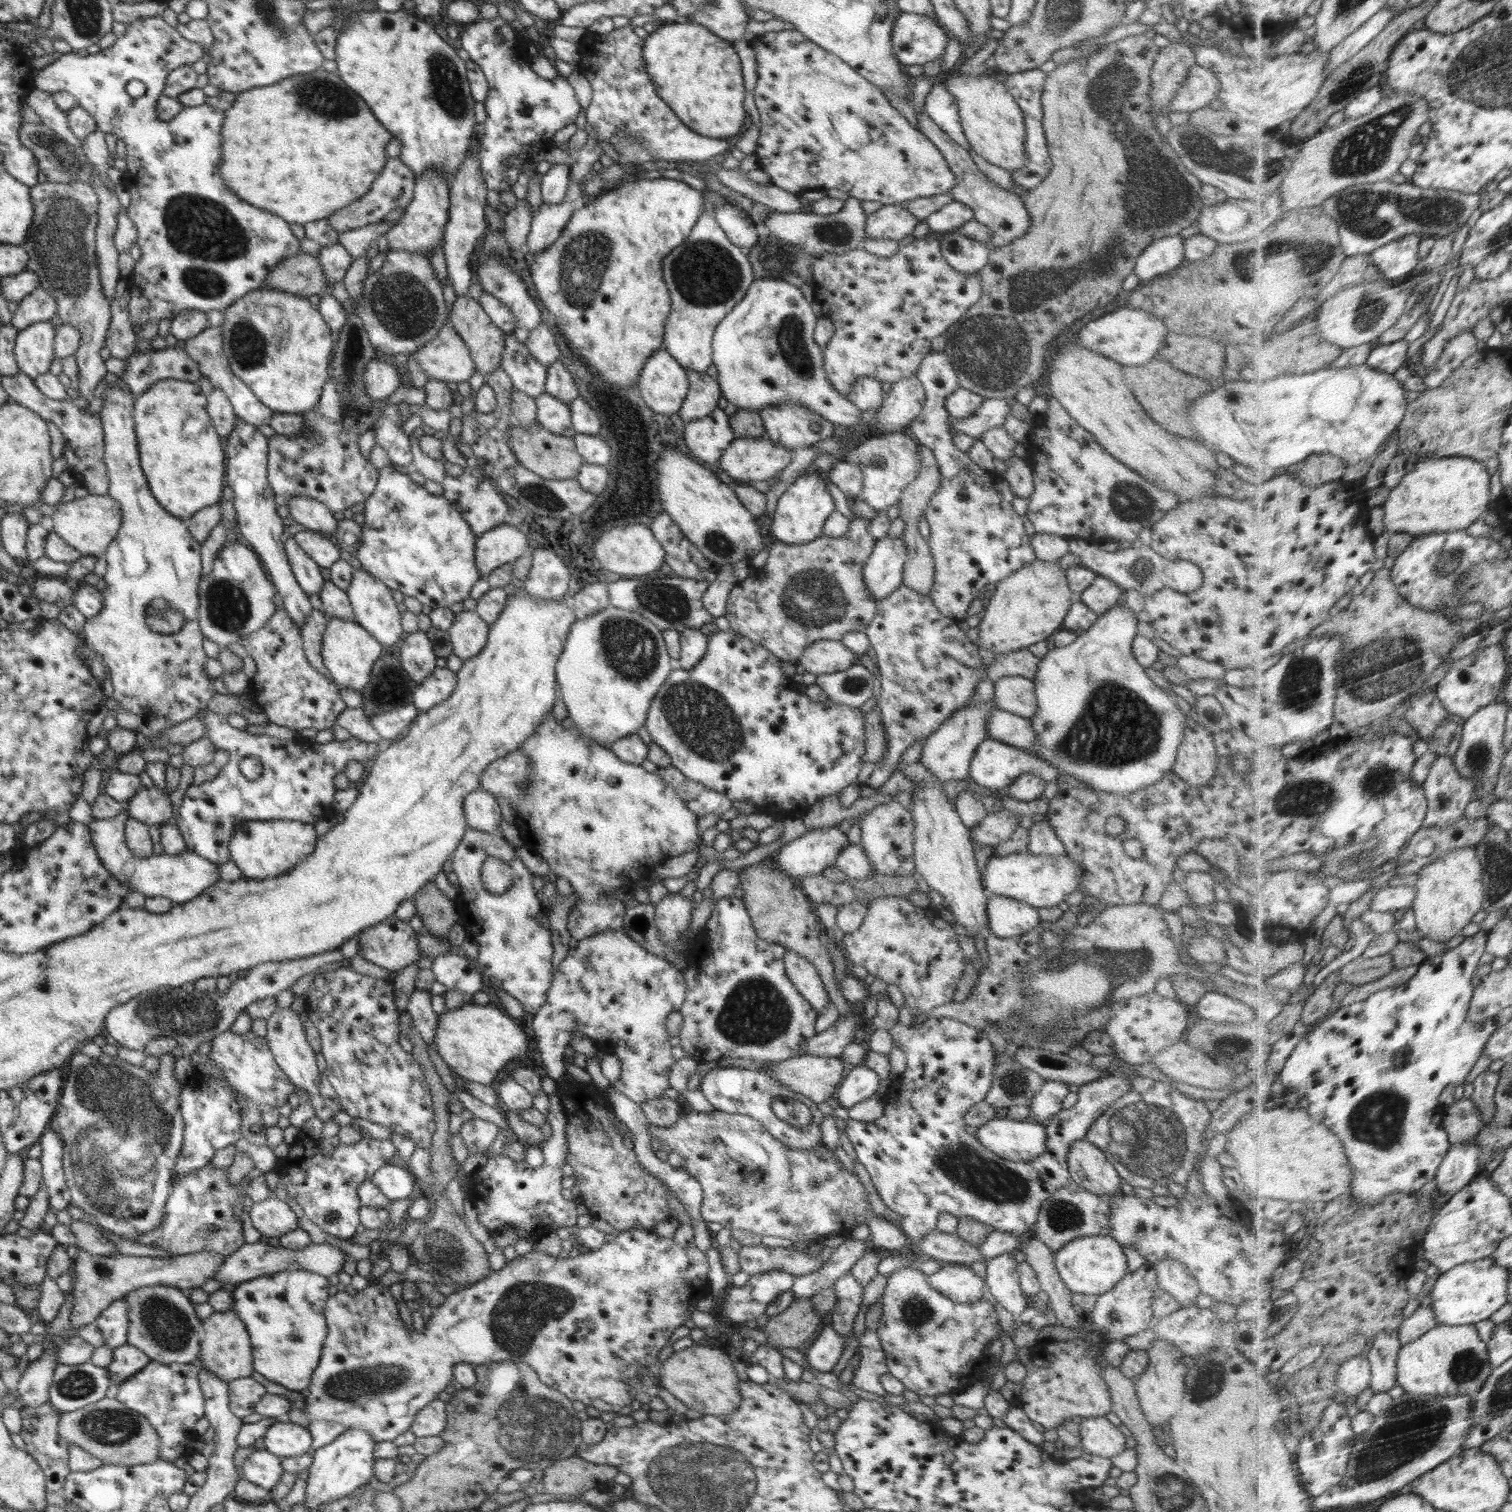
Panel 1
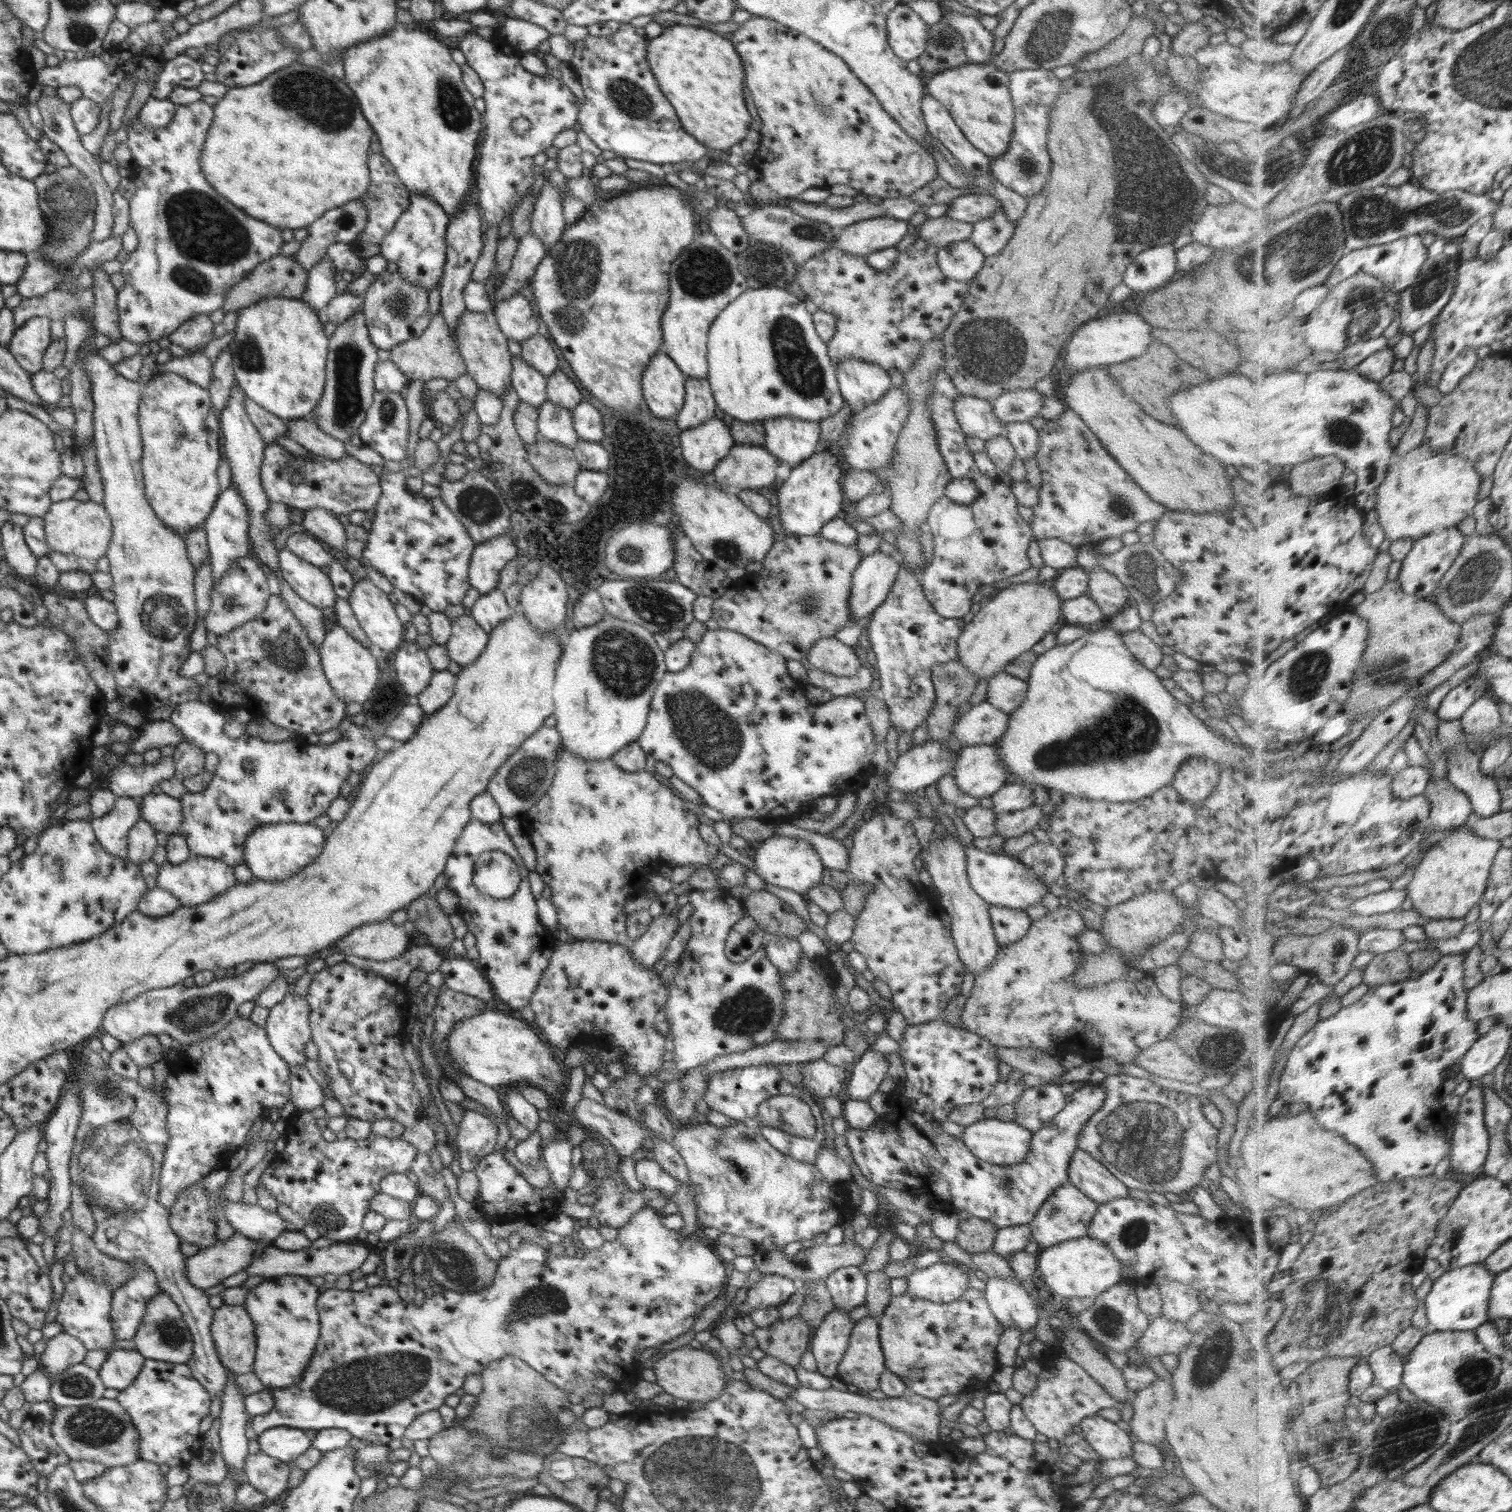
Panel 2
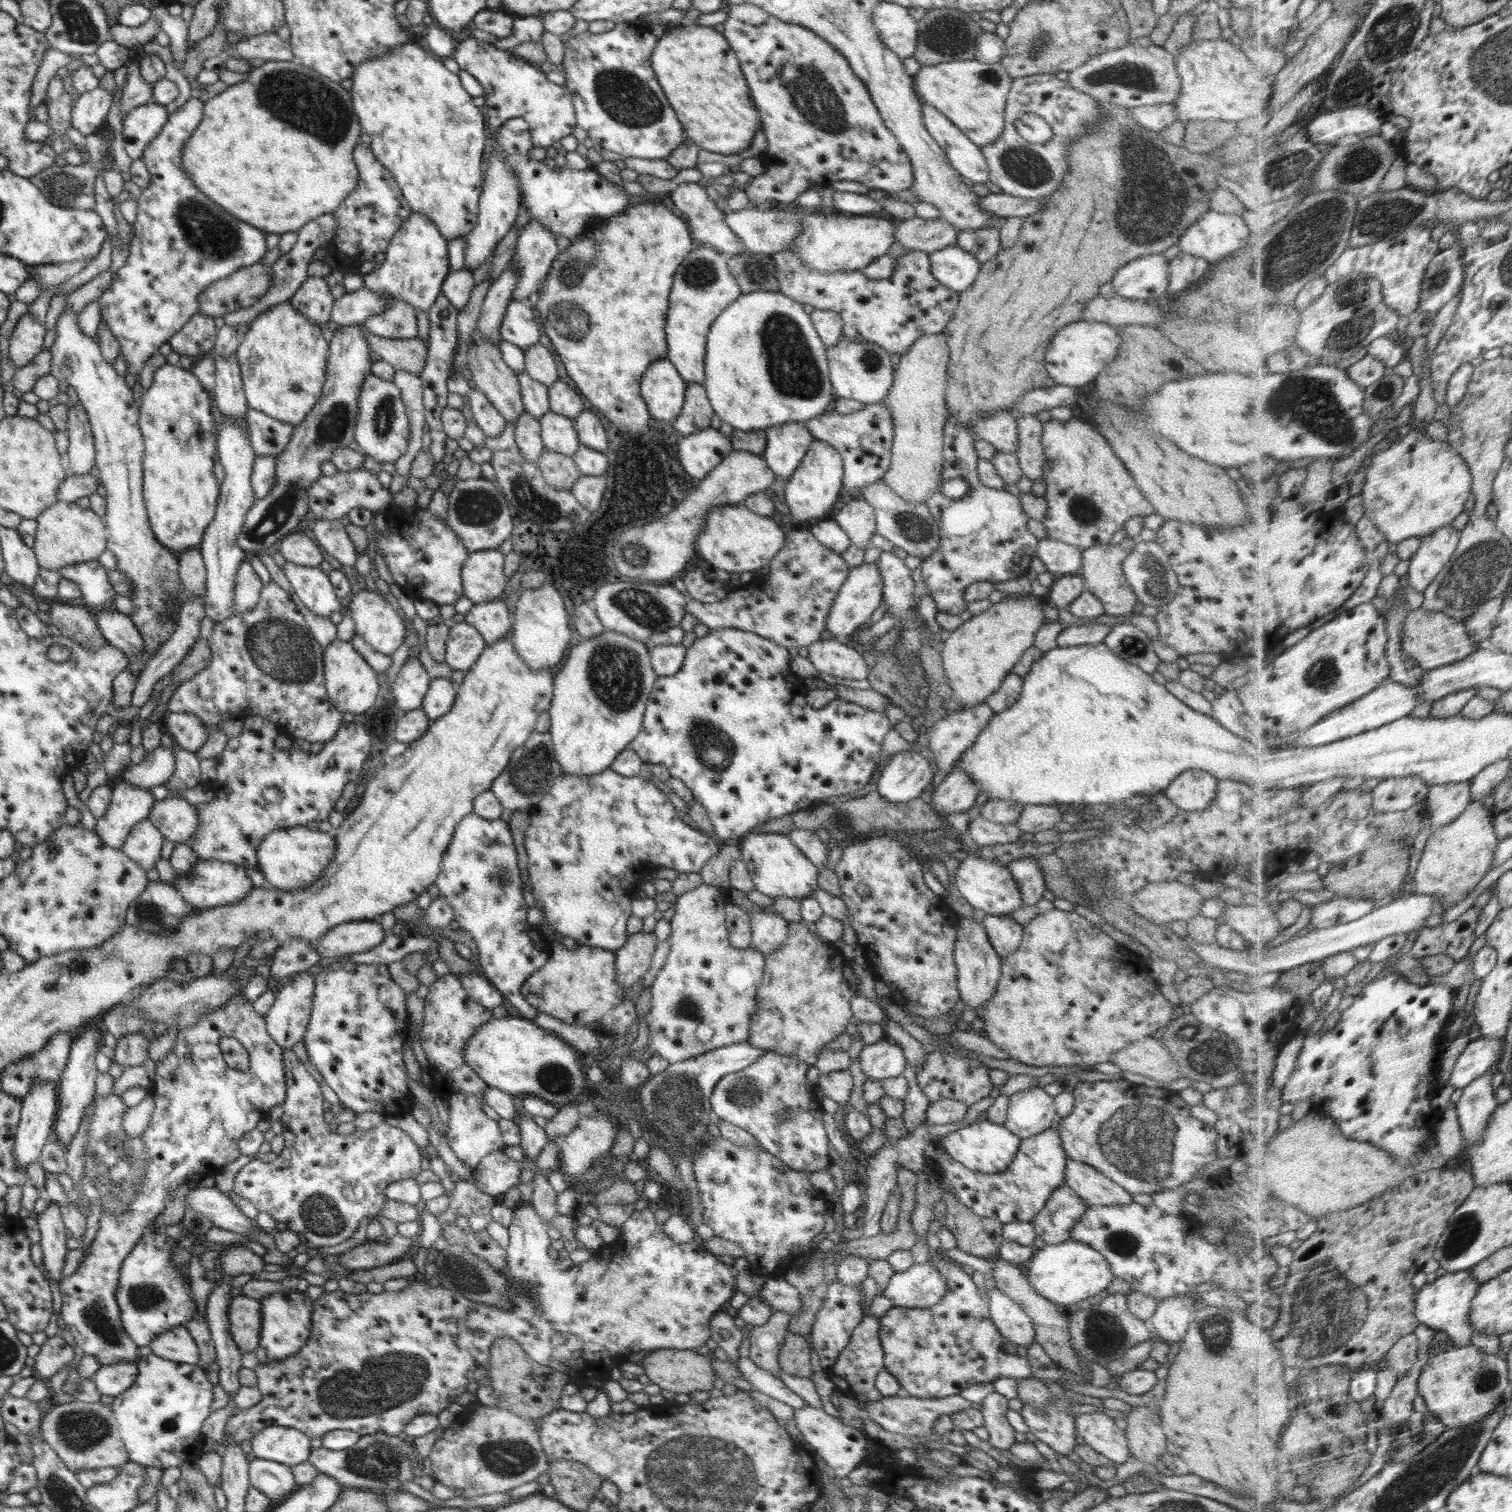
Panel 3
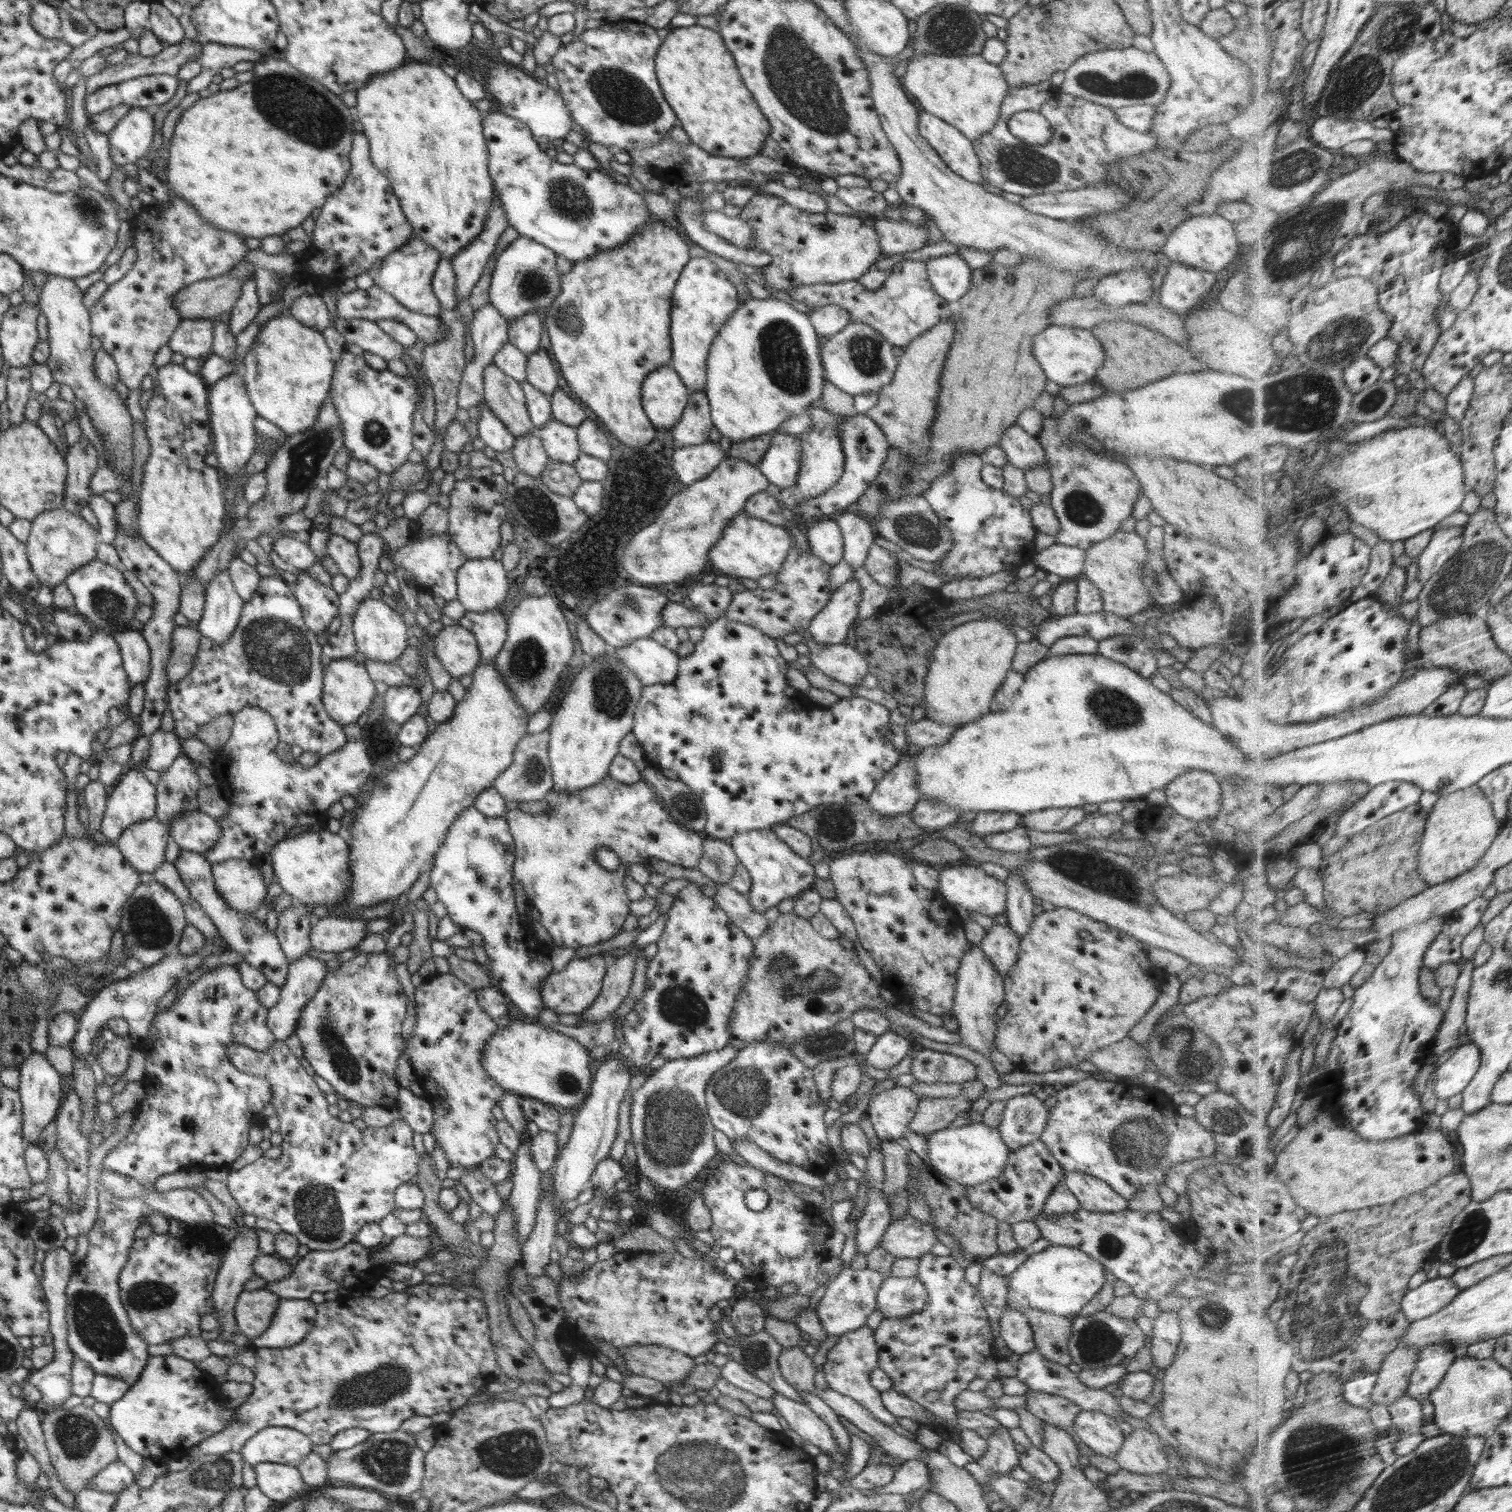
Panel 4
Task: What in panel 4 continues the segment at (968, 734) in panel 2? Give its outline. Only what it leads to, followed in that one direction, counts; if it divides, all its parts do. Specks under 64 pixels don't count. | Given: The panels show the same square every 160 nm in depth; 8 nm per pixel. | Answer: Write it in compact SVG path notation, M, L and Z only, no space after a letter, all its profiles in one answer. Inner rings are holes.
M928 718L918 721L908 721L904 726L908 735L908 745L915 744L916 746L920 746L920 748L946 744L956 732L956 729L960 727L958 725L937 723Z

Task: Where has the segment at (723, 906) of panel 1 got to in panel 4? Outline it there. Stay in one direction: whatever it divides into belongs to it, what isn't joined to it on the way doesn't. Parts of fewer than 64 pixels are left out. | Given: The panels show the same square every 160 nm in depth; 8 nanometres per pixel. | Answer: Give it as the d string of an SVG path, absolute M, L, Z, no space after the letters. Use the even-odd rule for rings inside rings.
M689 883L678 895L675 896L672 908L668 910L668 920L662 936L657 941L658 952L650 962L648 962L648 970L646 971L646 986L644 987L643 996L636 1001L634 1009L622 1019L622 1030L624 1035L624 1044L619 1048L620 1056L630 1065L631 1071L634 1073L648 1071L650 1061L654 1056L663 1056L666 1060L676 1060L684 1058L692 1058L694 1056L703 1055L710 1051L717 1051L724 1048L731 1039L730 1020L733 1019L735 1011L735 1002L740 994L743 980L748 976L748 967L750 967L750 959L754 951L754 941L746 936L738 926L735 926L726 916L722 908L718 908L718 904L711 898L707 898L702 894L698 884Z

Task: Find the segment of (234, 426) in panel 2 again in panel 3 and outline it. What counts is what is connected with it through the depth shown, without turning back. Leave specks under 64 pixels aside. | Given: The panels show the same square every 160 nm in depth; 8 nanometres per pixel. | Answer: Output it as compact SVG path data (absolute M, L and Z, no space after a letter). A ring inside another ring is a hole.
M211 352L210 357L215 362L215 387L211 395L216 414L232 419L244 419L249 408L235 352L228 356L219 356Z

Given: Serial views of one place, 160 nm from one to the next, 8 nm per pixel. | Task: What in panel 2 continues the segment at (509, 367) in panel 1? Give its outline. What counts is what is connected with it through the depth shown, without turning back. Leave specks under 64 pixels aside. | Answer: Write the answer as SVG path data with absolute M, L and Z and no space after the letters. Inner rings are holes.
M512 357L511 389L520 401L539 409L548 401L546 394L547 377L528 366L522 357Z

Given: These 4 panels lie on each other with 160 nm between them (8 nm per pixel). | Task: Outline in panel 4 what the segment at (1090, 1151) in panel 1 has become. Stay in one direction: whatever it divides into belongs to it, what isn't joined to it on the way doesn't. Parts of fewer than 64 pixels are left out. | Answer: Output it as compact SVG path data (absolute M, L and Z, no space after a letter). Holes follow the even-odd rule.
M1062 1172L1063 1183L1078 1199L1082 1208L1090 1212L1120 1212L1129 1208L1128 1201L1108 1183L1080 1172Z

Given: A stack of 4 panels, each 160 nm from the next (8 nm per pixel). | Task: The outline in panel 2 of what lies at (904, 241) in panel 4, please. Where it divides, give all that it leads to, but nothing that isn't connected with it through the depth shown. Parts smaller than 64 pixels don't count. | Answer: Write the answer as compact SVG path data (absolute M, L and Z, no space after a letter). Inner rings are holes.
M947 216L927 217L916 230L919 239L939 249L956 241L968 241L973 231L973 223L954 220Z

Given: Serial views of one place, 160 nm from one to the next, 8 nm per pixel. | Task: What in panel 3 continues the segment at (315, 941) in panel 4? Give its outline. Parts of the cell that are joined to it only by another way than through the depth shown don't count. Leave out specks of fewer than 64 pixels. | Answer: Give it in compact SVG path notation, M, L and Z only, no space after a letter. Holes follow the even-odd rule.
M378 920L355 921L336 925L316 941L316 951L323 958L340 959L377 947L385 932Z

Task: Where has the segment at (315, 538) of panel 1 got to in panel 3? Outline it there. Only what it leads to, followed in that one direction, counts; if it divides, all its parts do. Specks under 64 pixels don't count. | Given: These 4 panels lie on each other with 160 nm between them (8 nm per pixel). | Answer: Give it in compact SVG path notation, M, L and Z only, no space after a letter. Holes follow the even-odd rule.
M301 530L286 535L281 542L279 552L288 562L305 567L318 567L323 561L320 547Z

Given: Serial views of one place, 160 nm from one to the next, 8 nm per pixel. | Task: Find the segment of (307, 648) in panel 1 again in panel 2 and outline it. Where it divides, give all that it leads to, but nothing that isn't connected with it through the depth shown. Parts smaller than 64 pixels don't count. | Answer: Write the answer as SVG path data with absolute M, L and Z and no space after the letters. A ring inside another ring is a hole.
M280 571L276 572L281 588L280 596L286 601L288 608L294 614L295 619L304 627L308 638L316 647L323 643L327 628L324 624L325 616L322 614L322 609L310 604L307 600L300 598L290 585L283 579Z

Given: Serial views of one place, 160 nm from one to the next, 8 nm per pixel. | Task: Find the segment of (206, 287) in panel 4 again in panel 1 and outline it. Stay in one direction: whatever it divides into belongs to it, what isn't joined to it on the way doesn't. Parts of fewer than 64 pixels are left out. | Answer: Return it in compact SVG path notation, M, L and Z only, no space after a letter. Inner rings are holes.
M304 250L297 252L294 256L289 256L280 261L269 273L265 286L261 288L274 289L292 293L299 297L312 296L313 294L322 295L327 288L327 276L324 274L320 261L316 254L307 253Z

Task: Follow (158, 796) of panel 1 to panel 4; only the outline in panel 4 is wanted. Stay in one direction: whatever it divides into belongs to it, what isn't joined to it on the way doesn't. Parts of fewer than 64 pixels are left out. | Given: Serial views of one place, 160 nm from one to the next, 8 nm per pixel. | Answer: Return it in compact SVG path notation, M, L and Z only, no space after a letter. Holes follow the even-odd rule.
M186 811L171 822L168 832L181 849L202 855L219 841L222 829L213 816L202 811Z

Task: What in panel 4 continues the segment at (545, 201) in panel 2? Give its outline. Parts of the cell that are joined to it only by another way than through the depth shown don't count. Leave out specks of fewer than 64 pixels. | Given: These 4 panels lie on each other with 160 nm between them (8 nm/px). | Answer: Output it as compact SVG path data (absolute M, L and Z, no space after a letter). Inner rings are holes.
M519 236L497 256L488 291L488 303L492 303L499 310L499 313L507 320L509 325L519 316L530 311L542 316L560 294L560 287L561 274L556 267L556 253L546 248L543 244L537 243L535 240Z

